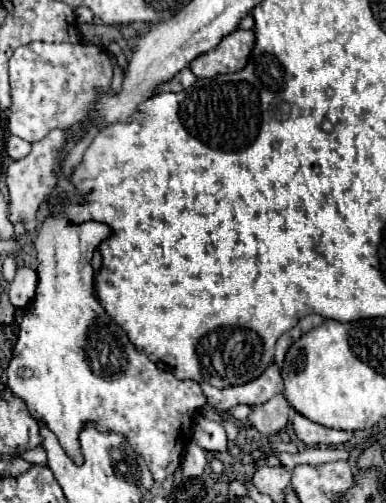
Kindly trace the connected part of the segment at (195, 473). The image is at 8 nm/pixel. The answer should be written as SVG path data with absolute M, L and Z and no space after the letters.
M191 441L187 445L187 451L183 455L183 463L181 463L181 469L183 469L183 475L187 477L199 477L205 467L207 467L207 457L205 457L205 449L201 449L195 441Z

